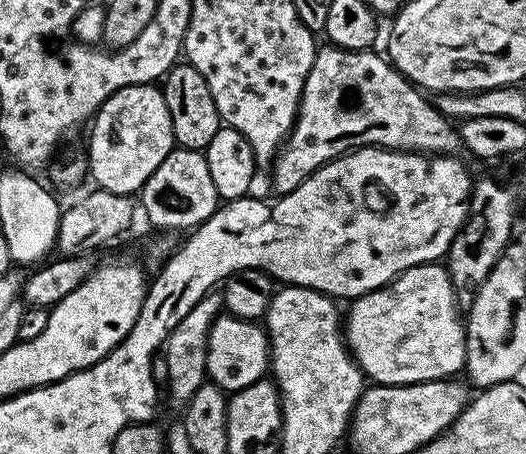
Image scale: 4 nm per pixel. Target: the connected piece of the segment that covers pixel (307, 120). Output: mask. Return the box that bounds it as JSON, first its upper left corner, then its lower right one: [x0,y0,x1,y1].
[271,42,462,196]

